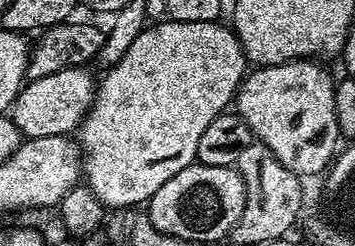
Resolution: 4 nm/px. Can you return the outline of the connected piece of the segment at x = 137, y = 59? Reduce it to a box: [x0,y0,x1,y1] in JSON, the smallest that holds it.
[76,20,248,208]

